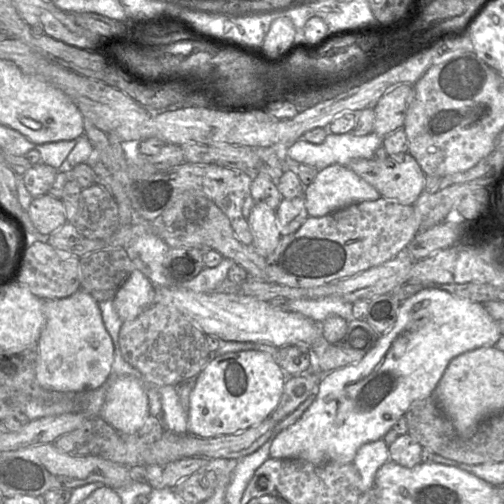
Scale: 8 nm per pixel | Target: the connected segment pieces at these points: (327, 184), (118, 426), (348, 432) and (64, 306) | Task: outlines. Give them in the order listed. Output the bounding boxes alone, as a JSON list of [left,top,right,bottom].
[[303,164,381,218],[100,376,149,434],[269,288,501,465],[36,290,114,392]]

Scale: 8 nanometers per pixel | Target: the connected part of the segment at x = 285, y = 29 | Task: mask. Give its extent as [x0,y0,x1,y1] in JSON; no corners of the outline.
[260,18,304,59]

